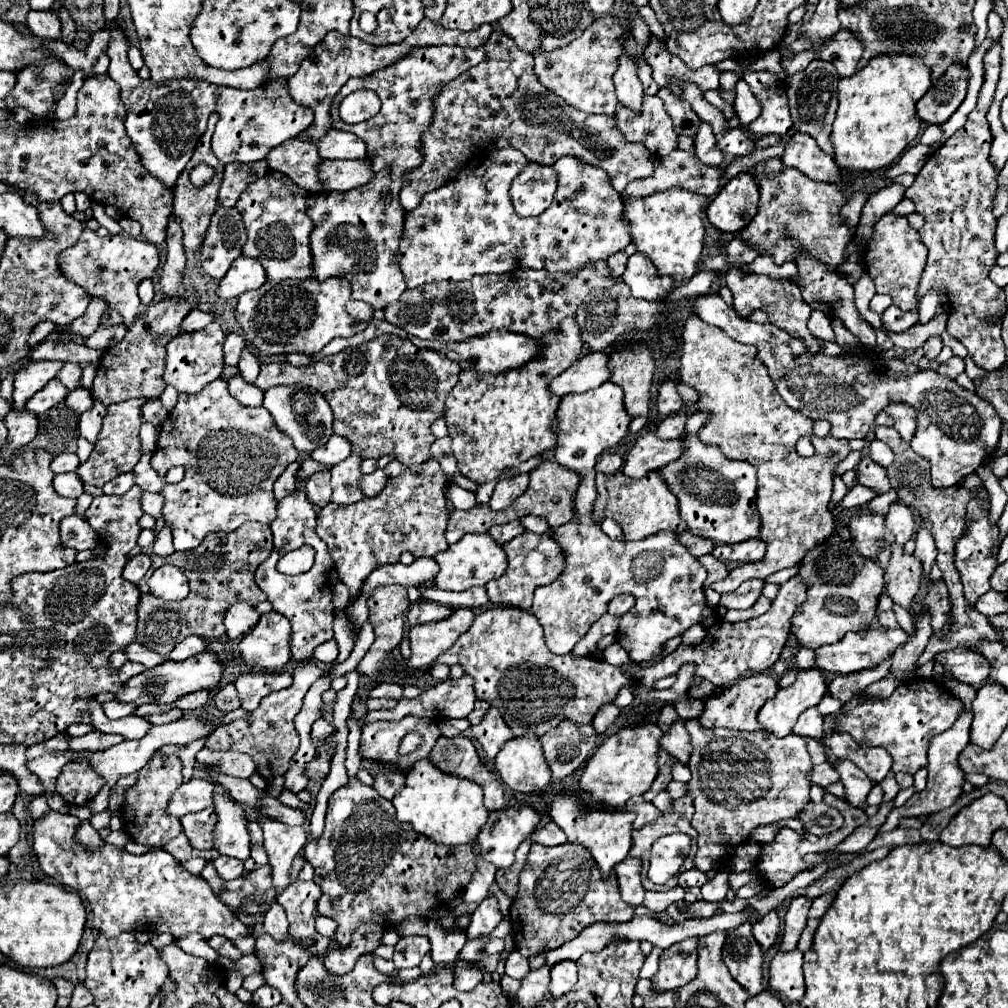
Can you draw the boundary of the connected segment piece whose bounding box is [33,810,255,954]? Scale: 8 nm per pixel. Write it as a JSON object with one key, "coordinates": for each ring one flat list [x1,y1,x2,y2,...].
{"coordinates":[[49,810,33,822,33,850,45,874,81,896,91,910,91,924,105,936,117,936,121,932,165,932,179,938,189,932,199,932,209,940,211,936,221,934,243,954,255,952,255,938,249,934,249,928,235,918,201,876,181,868,171,854,165,850,151,850,133,856,125,848,109,844,99,850,87,850,73,840,77,826,79,818]]}

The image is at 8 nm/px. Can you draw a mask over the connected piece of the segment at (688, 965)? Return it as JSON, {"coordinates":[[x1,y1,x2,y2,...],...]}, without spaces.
{"coordinates":[[697,938,665,948,659,956,659,970,651,978,655,994,677,990,697,976]]}

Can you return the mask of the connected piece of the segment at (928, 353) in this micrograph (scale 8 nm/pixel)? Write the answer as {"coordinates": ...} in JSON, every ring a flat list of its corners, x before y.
{"coordinates":[[931,336,931,338,929,338,929,340,925,340,925,344,923,344,925,358,929,358,929,360,937,358,937,356,939,356,939,352,941,352,941,348,943,348,941,338,939,338,939,336]]}

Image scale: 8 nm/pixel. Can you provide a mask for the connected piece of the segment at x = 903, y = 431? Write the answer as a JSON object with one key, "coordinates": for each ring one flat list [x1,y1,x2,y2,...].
{"coordinates":[[889,404,885,412,895,420,893,428,899,432,901,440,911,442,917,428,917,412,909,404]]}

